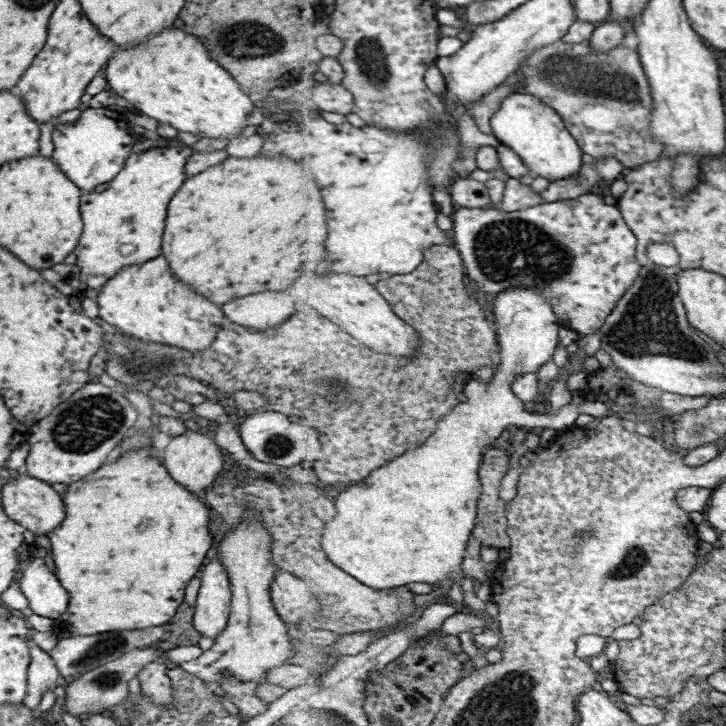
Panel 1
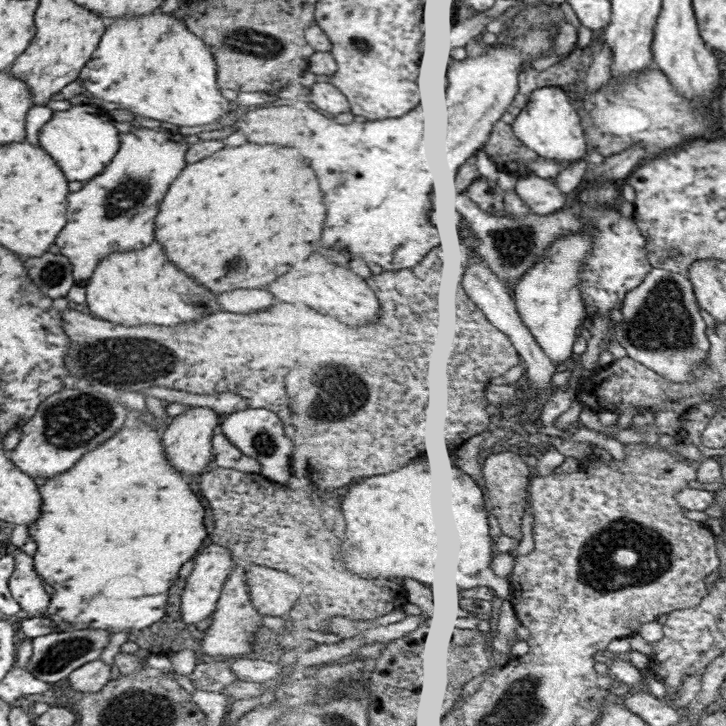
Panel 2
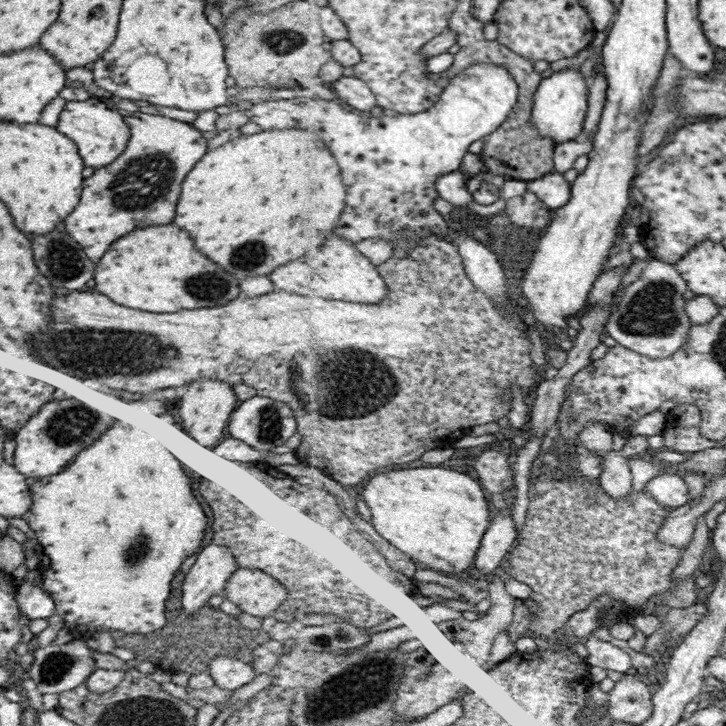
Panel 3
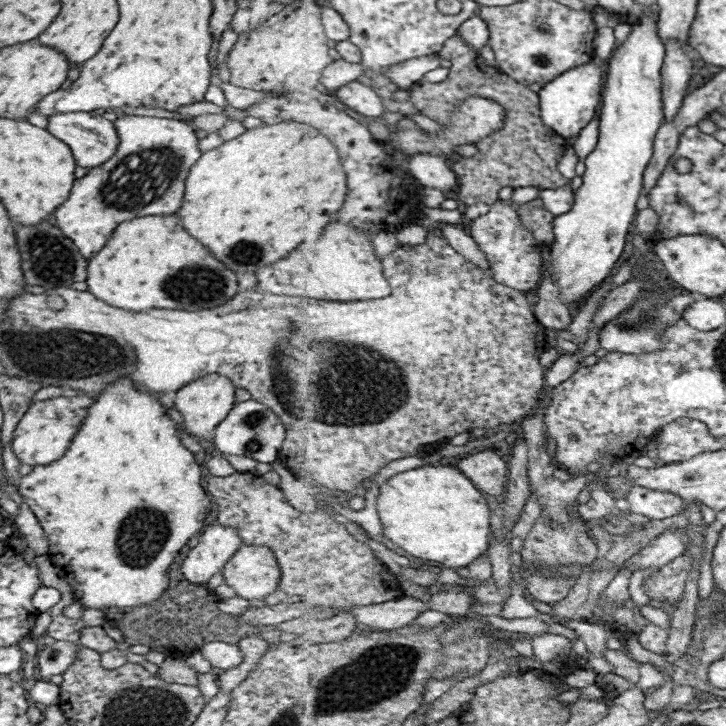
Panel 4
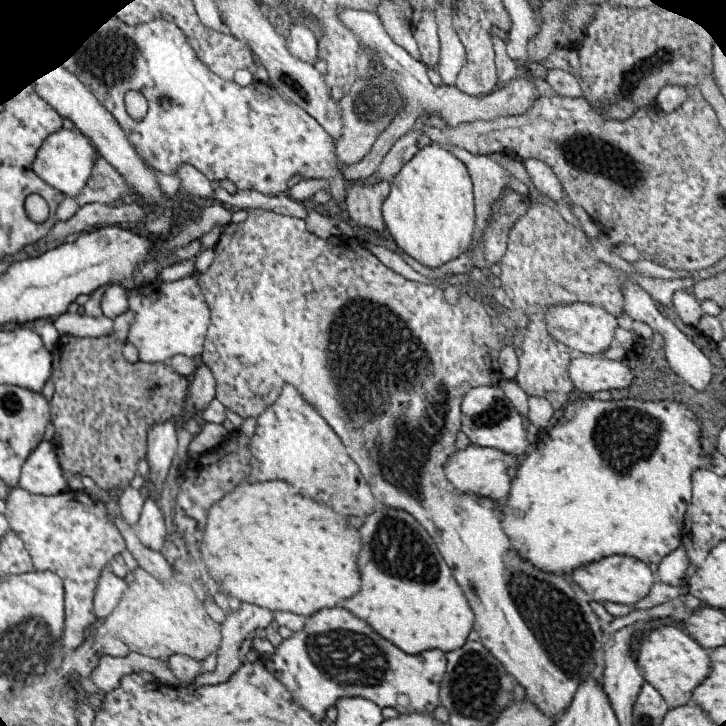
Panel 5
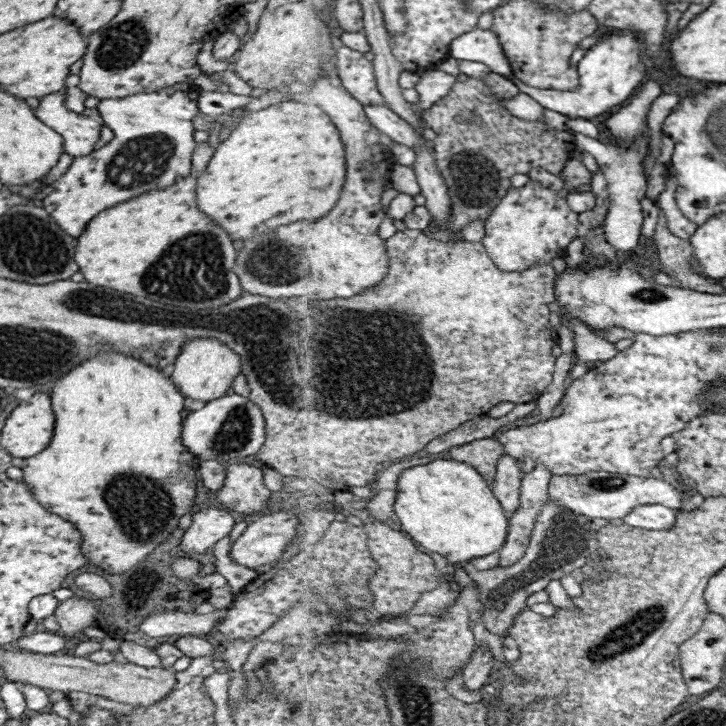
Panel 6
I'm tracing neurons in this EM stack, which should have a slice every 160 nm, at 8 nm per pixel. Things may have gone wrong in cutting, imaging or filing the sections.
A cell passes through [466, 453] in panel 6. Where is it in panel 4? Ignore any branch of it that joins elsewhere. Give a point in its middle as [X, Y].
[488, 470]

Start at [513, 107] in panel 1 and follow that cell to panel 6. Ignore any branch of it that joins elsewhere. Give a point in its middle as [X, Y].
[610, 73]

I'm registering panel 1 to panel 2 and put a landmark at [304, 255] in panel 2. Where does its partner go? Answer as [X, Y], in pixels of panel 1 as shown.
[315, 255]

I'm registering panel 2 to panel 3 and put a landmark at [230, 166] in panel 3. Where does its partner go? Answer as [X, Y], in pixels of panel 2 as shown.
[215, 170]

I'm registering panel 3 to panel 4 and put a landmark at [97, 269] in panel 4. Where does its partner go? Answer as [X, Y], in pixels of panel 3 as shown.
[101, 263]

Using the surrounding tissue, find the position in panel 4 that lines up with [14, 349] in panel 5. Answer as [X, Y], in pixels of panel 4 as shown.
[590, 98]

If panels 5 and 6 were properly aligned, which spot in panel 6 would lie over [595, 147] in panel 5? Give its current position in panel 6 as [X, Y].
[389, 679]

